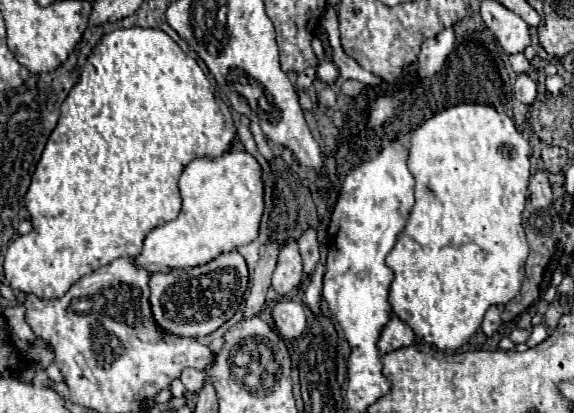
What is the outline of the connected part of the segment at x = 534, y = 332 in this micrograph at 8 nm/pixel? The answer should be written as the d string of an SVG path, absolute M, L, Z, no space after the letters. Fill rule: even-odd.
M539 324L539 326L531 328L531 338L527 340L527 344L529 344L529 346L537 346L537 344L541 344L547 336L549 336L549 334L547 334L547 328L545 328L543 324Z

